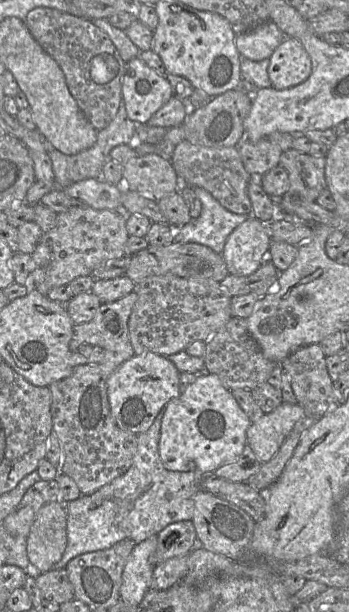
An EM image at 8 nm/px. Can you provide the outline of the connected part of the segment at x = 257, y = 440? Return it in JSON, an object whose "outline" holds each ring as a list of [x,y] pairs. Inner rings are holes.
{"outline":[[[283,402],[249,426],[246,443],[261,464],[268,462],[278,452],[296,423],[305,416],[304,408],[298,403]]]}

